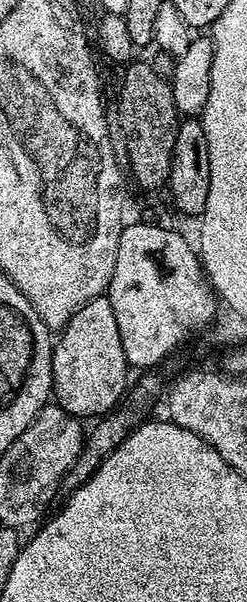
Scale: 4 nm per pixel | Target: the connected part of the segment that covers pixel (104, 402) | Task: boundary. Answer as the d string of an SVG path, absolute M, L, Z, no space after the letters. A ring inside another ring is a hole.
M106 296L89 300L69 319L51 352L51 385L58 406L80 420L98 419L120 405L119 397L128 389L127 357L121 348L113 304ZM127 386L127 387L126 387Z

